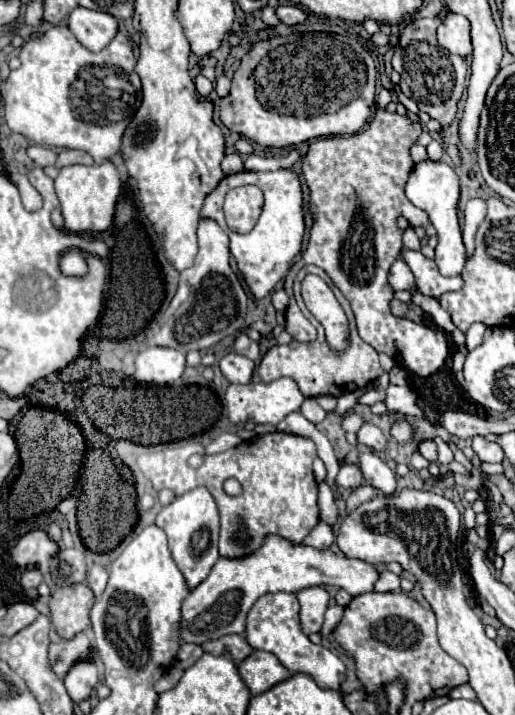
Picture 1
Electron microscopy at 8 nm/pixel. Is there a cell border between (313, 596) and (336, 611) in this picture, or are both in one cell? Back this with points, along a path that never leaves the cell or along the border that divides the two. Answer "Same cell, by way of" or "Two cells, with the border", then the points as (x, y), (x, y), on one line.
Two cells, with the border (319, 633), (324, 622), (324, 615), (328, 610), (329, 604), (332, 602)

